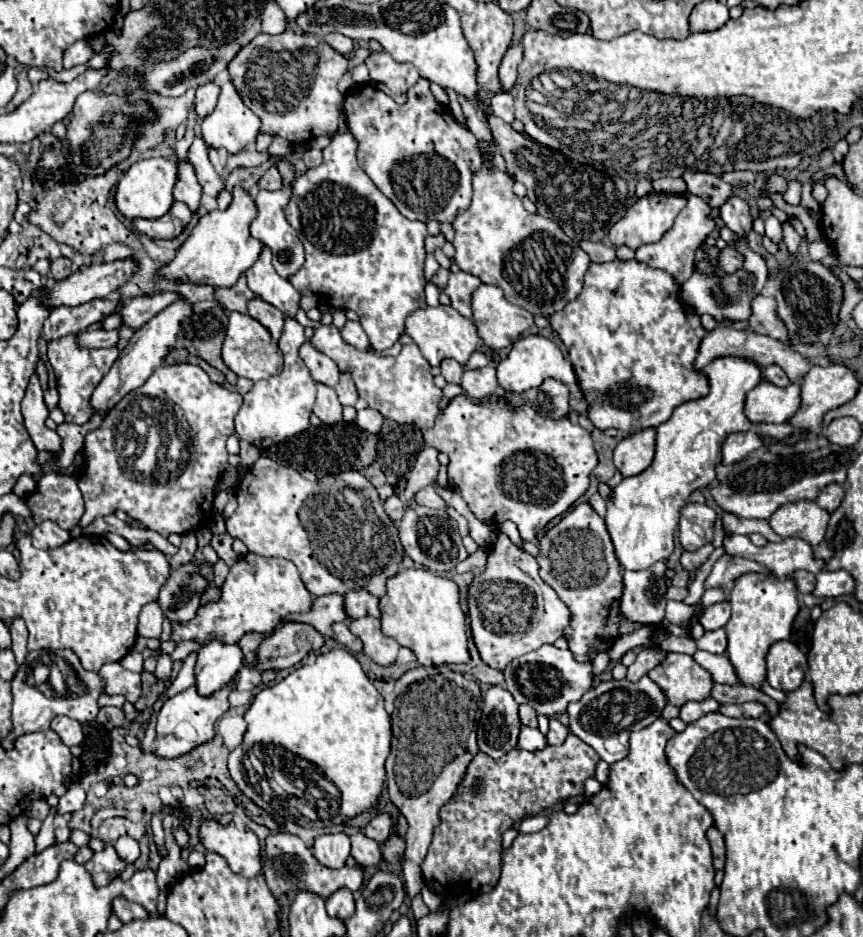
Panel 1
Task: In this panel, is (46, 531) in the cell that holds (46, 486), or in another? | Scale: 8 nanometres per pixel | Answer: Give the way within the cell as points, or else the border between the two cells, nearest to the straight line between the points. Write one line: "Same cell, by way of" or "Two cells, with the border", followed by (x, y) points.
Two cells, with the border (33, 525), (41, 524), (41, 522), (44, 522), (45, 520), (53, 520), (53, 522), (57, 523), (61, 528), (63, 528), (63, 530), (69, 531)

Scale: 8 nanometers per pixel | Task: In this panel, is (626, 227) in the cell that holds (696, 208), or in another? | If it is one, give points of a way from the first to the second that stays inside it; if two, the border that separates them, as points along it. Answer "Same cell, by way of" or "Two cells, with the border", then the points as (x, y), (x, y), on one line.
Two cells, with the border (635, 251), (643, 244), (657, 243), (661, 240), (673, 227), (677, 216), (687, 205), (687, 196)

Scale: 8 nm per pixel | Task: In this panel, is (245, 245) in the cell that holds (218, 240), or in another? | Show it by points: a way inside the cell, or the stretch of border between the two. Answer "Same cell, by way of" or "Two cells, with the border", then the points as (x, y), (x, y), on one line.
Same cell, by way of (236, 236)

